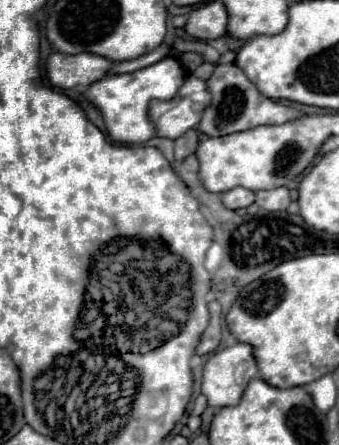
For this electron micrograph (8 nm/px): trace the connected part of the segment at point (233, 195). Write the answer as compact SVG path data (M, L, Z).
M235 187L235 189L223 193L223 205L229 209L249 207L253 201L255 201L255 193L245 189L245 187Z

